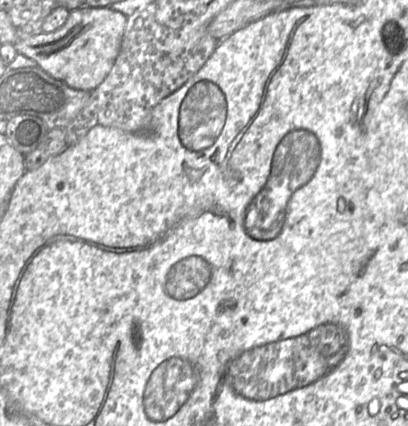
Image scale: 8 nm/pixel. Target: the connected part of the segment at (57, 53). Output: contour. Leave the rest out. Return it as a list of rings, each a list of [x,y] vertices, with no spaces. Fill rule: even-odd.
[[[81,6],[70,11],[65,24],[56,31],[32,36],[20,36],[14,46],[19,54],[33,59],[38,67],[53,78],[62,81],[71,88],[92,91],[103,82],[112,69],[120,51],[126,23],[127,17],[110,7],[91,8]]]

